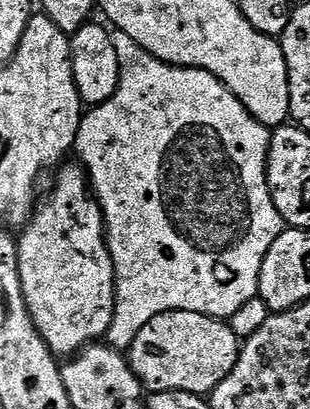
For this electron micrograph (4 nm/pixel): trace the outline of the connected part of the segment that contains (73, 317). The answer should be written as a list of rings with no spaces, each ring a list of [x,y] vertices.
[[[75,164],[67,170],[59,169],[58,187],[54,190],[54,195],[46,203],[39,205],[33,211],[32,217],[25,223],[22,236],[17,239],[18,247],[18,270],[20,280],[22,281],[23,294],[27,300],[27,306],[30,309],[34,322],[38,326],[44,340],[50,346],[51,352],[55,356],[73,355],[75,352],[91,345],[106,329],[114,326],[114,261],[110,255],[110,250],[106,247],[106,223],[102,216],[102,208],[98,203],[97,197],[92,193],[92,187],[88,181],[88,175],[81,165]]]

